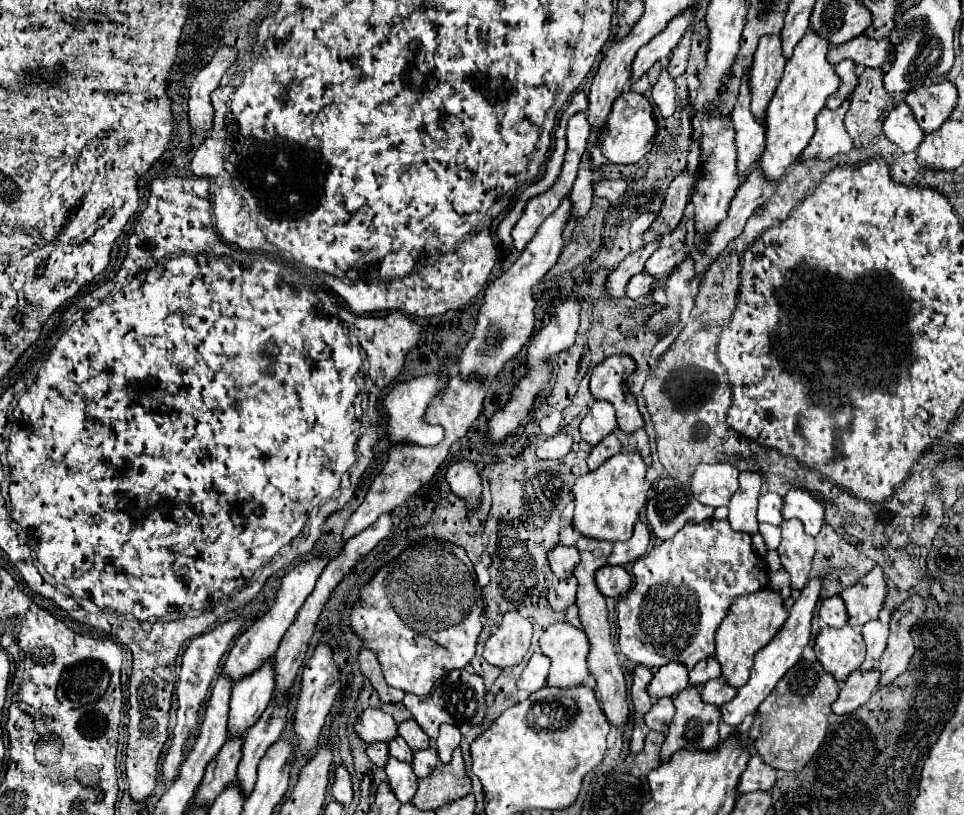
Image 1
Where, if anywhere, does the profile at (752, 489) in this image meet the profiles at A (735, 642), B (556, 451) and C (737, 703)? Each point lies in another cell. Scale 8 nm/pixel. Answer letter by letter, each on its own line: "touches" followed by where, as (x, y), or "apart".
A: apart
B: apart
C: apart

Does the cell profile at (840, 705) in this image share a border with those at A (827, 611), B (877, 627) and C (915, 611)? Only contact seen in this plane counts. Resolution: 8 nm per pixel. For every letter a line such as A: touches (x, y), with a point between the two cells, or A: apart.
A: apart
B: touches (868, 669)
C: touches (880, 676)

